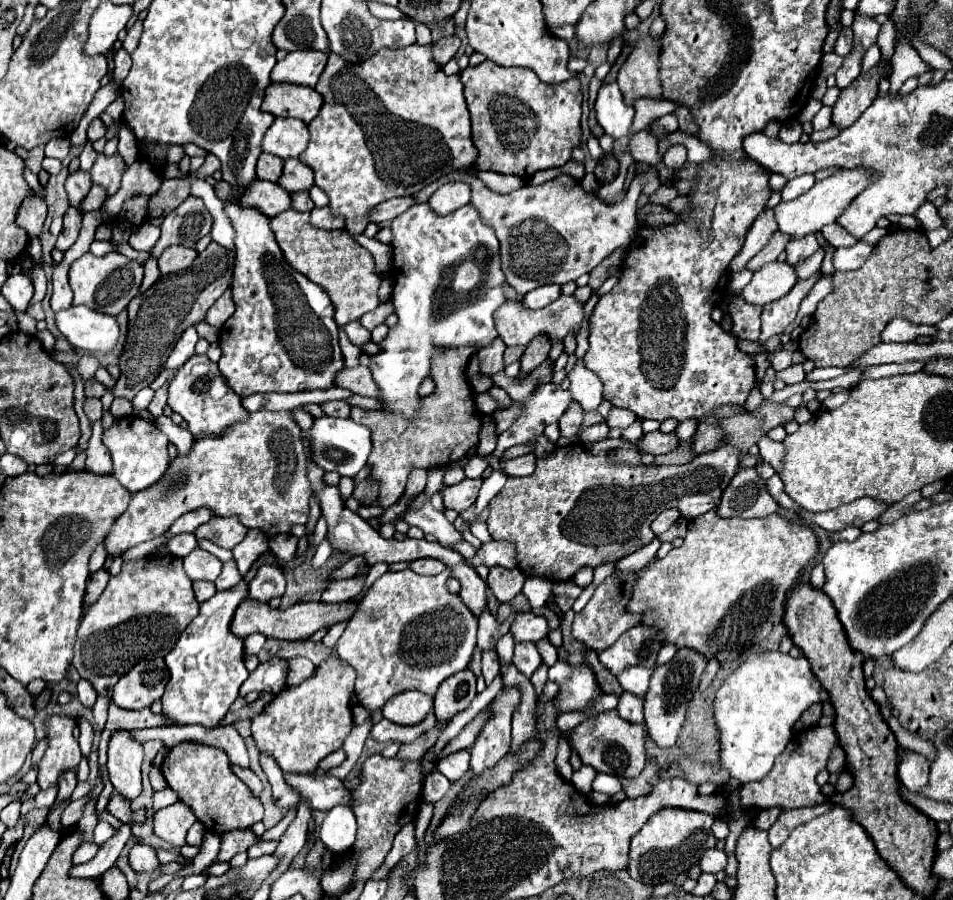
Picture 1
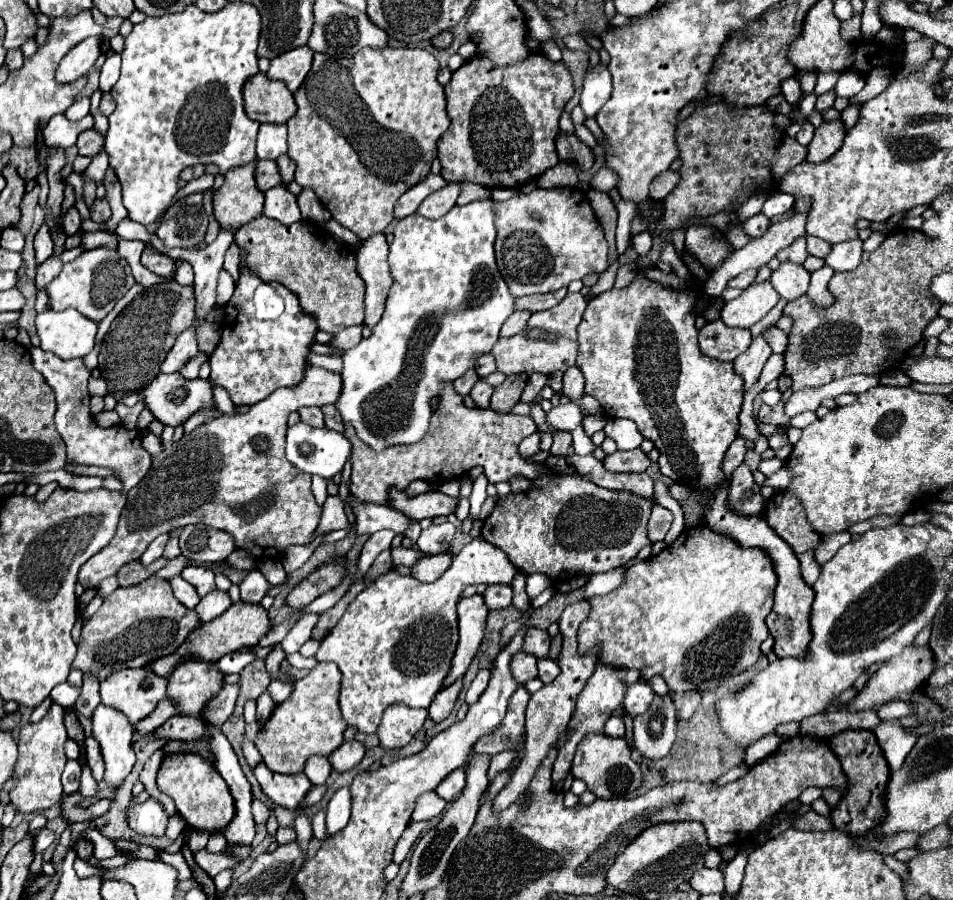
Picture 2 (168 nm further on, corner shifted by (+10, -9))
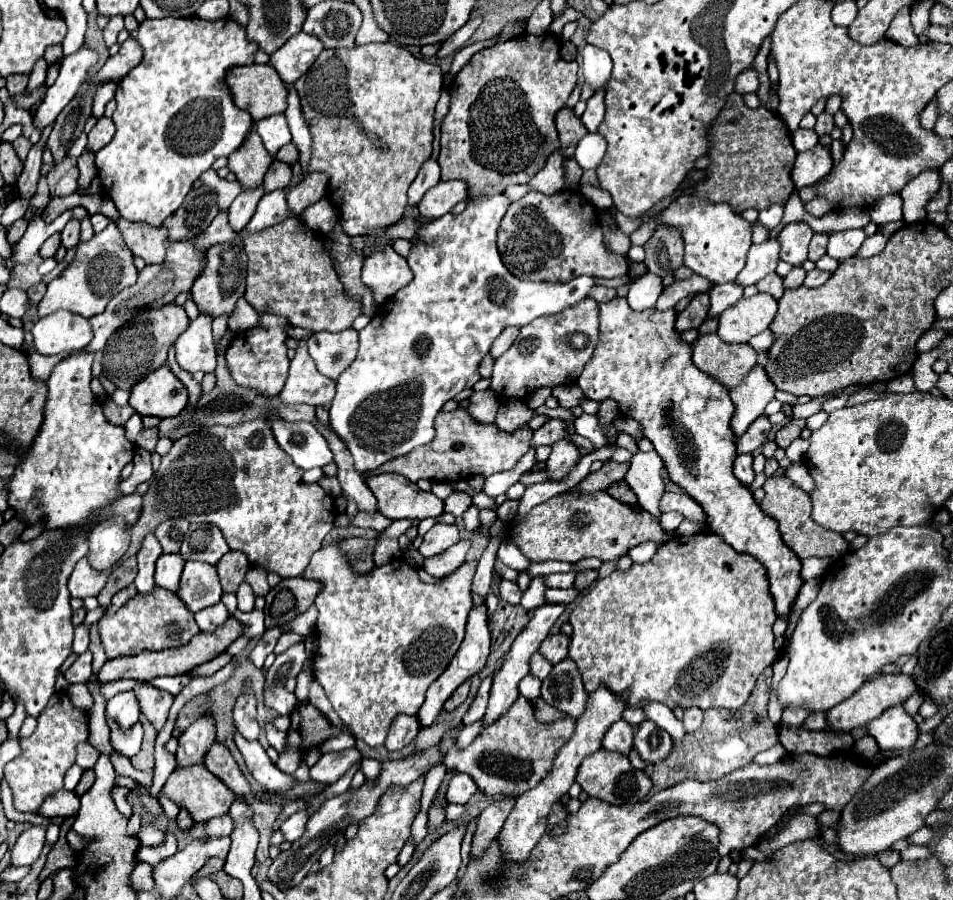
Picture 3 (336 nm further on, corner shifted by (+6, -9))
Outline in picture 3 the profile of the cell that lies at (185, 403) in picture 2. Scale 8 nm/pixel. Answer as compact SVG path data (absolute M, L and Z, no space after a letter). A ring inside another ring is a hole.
M162 365L150 373L136 389L132 389L130 407L140 415L154 415L160 419L178 417L188 403L188 391L178 377Z

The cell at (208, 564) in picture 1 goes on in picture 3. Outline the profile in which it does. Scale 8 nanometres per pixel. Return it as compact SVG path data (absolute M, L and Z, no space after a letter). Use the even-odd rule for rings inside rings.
M188 561L184 565L178 595L188 605L190 611L198 611L218 603L222 595L222 587L218 581L216 567L208 563Z

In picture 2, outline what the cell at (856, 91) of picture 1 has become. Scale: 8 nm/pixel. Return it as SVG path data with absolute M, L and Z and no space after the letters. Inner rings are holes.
M832 121L832 123L824 123L822 127L818 127L814 133L814 139L808 145L806 161L824 163L826 159L830 159L840 149L844 135L846 131L844 131L842 121Z

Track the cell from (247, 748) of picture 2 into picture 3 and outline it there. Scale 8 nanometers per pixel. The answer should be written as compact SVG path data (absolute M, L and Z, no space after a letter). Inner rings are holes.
M246 689L234 705L234 723L244 739L248 739L248 741L258 739L260 727L256 721L256 699L250 689Z

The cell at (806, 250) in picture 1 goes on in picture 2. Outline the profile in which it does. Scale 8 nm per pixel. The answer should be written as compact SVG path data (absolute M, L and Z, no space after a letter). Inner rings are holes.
M798 237L792 245L788 245L788 249L782 249L776 257L778 257L782 263L784 263L784 261L804 263L804 259L808 257L808 251L806 251L806 237Z

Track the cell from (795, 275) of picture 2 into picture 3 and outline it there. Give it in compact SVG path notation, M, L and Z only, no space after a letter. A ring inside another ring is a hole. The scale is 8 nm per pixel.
M794 267L782 281L784 281L784 289L796 289L804 283L804 277L806 277L806 271L802 267Z

